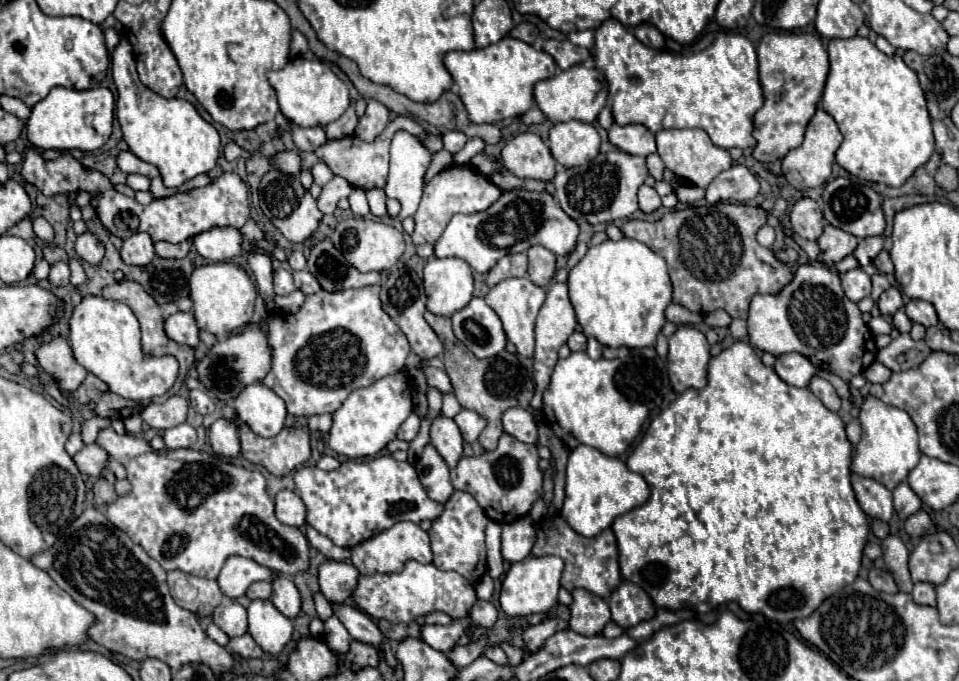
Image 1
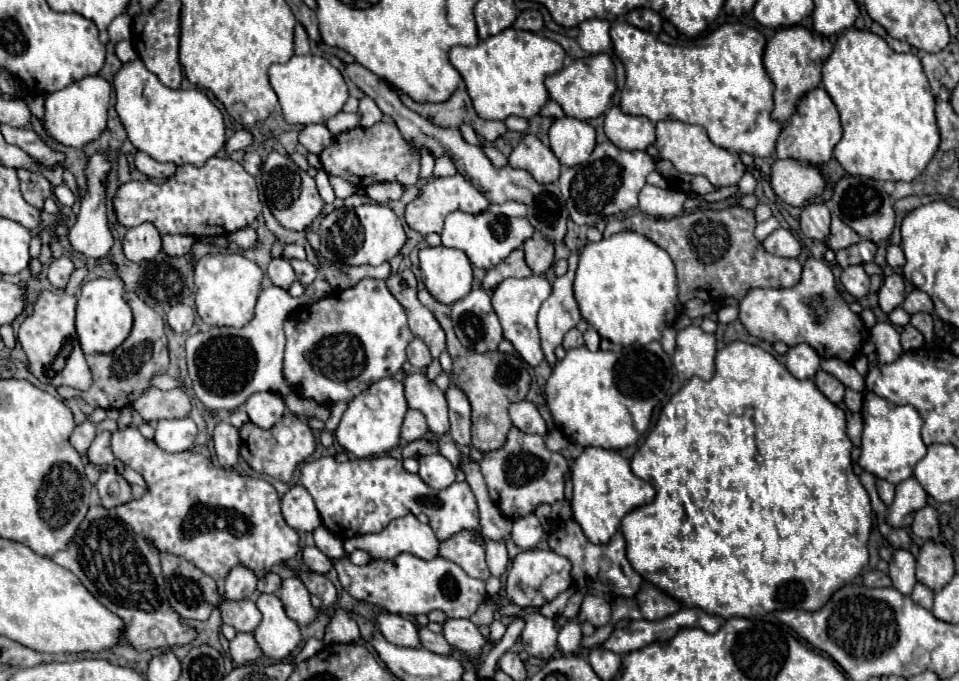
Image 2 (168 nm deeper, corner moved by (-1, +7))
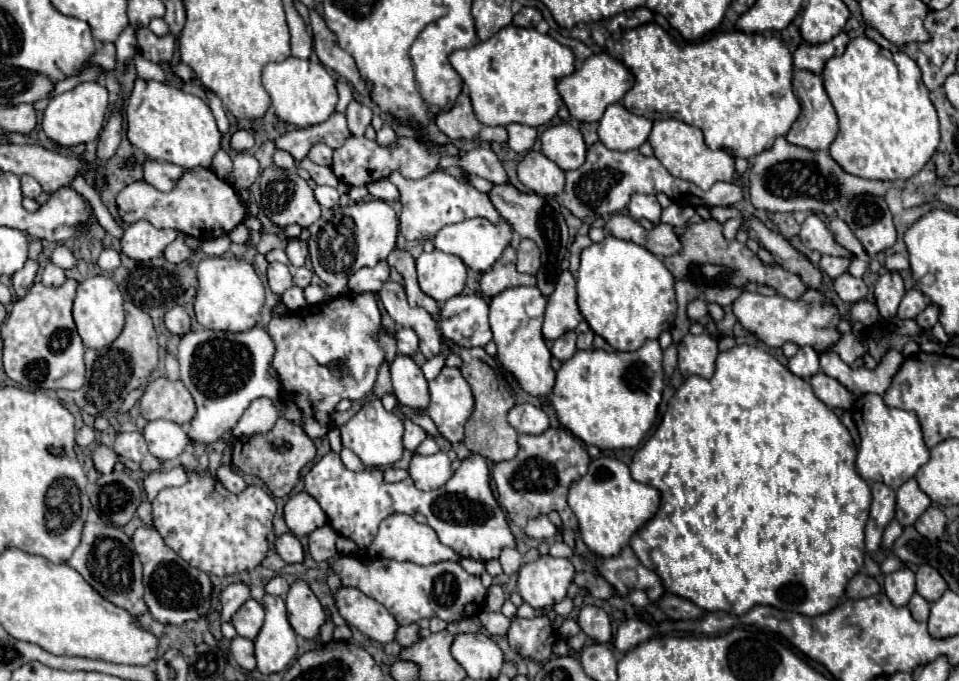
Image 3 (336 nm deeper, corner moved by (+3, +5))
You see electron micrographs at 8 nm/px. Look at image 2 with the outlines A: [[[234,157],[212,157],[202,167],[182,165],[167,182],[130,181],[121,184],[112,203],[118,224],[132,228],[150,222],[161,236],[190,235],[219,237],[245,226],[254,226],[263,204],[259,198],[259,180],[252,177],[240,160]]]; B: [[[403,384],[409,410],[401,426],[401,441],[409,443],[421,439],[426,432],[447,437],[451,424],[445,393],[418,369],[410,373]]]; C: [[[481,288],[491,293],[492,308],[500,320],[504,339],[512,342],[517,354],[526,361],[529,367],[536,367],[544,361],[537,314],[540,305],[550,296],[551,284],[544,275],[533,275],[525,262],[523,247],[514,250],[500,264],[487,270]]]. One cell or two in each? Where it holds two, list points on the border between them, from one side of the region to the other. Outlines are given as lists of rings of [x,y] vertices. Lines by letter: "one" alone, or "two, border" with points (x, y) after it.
A: one
B: two, border (409, 409), (417, 409), (424, 416), (429, 431)
C: two, border (532, 275), (506, 277), (490, 292)

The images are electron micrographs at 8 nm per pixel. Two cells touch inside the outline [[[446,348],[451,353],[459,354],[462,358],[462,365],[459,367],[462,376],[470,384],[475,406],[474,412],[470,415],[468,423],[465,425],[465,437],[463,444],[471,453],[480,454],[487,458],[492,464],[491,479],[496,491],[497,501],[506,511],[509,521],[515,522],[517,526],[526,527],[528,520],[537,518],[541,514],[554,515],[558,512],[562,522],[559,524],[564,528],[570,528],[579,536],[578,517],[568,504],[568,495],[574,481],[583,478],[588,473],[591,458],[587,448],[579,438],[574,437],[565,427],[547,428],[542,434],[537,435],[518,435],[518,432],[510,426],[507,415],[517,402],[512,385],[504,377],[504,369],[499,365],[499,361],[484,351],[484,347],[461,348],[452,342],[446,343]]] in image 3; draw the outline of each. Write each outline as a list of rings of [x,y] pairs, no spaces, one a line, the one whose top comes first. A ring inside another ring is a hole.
[[[450,341],[445,346],[451,353],[461,356],[463,363],[459,369],[464,379],[470,384],[475,399],[474,412],[465,425],[463,444],[471,453],[480,454],[480,456],[487,458],[487,461],[492,465],[512,460],[519,451],[519,435],[510,426],[507,415],[508,411],[518,402],[512,385],[508,384],[503,375],[504,369],[495,357],[484,351],[484,347],[461,348]]]
[[[565,427],[547,428],[542,434],[519,435],[519,451],[512,460],[492,465],[491,479],[497,501],[506,511],[509,521],[526,527],[528,520],[541,514],[558,512],[564,528],[570,528],[579,536],[578,517],[568,504],[568,495],[574,481],[588,473],[591,458],[579,438]]]

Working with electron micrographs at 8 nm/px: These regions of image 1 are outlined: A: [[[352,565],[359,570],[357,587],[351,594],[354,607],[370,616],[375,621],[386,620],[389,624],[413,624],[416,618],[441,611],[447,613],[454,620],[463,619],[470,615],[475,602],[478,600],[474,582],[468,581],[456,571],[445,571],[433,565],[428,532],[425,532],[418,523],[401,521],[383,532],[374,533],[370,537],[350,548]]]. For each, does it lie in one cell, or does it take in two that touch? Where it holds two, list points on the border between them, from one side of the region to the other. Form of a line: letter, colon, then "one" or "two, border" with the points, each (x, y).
A: two, border (431, 563), (409, 559), (398, 572), (360, 574)

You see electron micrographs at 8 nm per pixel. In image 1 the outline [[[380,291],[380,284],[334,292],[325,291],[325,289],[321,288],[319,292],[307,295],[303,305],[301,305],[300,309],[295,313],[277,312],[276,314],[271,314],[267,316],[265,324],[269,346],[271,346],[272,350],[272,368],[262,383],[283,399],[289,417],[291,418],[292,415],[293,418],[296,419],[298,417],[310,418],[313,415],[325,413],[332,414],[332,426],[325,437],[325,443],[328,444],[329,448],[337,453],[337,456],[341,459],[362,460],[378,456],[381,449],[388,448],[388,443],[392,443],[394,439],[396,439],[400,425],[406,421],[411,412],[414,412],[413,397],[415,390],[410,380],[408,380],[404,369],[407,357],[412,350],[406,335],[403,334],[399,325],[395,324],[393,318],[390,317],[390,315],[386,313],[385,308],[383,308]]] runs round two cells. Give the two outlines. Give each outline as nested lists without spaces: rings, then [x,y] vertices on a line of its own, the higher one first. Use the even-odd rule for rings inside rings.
[[[380,284],[334,292],[321,288],[319,292],[307,295],[295,313],[277,312],[267,316],[265,328],[272,350],[272,368],[262,383],[283,399],[289,417],[293,415],[296,419],[332,414],[351,392],[405,370],[412,350],[406,335],[383,308],[380,291]]]
[[[405,370],[383,377],[365,388],[356,389],[332,413],[332,426],[325,443],[341,459],[362,460],[378,456],[381,449],[388,448],[388,443],[396,439],[400,425],[414,412],[414,392]]]

